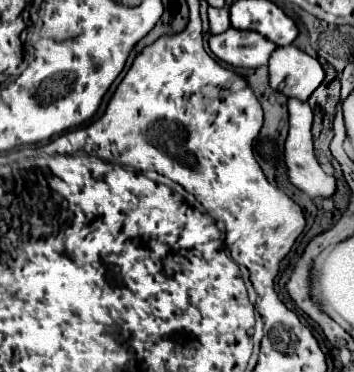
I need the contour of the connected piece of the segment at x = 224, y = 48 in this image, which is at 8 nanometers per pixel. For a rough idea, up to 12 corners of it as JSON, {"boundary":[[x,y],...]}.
{"boundary":[[229,27],[211,35],[215,57],[233,67],[263,67],[277,45]]}

